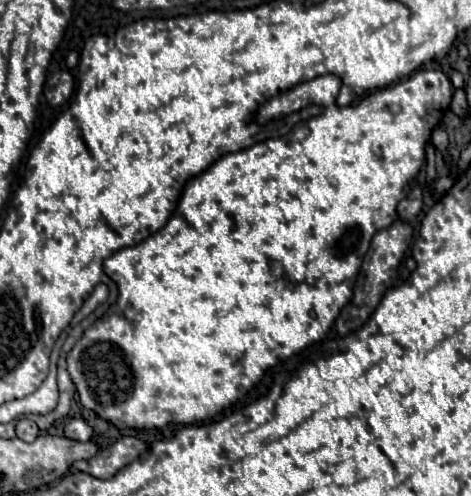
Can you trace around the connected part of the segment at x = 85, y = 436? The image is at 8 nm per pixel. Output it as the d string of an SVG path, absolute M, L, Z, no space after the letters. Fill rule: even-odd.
M73 418L71 422L67 422L65 426L65 436L71 440L79 440L79 442L87 442L93 436L93 428L83 420L83 418Z

